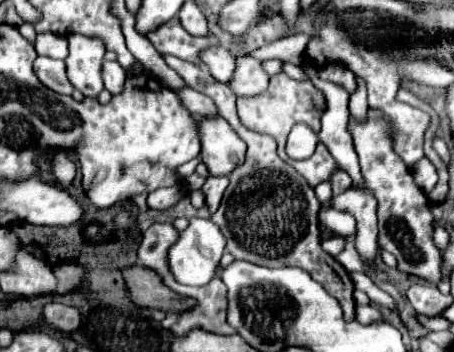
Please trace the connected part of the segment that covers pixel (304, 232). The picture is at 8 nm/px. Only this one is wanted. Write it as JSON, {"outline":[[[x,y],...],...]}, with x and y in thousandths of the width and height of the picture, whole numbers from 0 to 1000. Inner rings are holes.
{"outline":[[[366,162],[370,190],[379,190],[414,247],[458,270],[476,298],[485,327],[507,349],[507,361],[533,389],[546,412],[542,457],[507,491],[507,526],[489,560],[480,599],[467,611],[467,628],[489,651],[502,679],[498,707],[537,741],[555,741],[581,759],[665,759],[683,770],[696,798],[718,810],[718,827],[749,855],[762,912],[784,906],[784,861],[780,861],[780,804],[767,770],[731,736],[705,685],[705,645],[700,645],[700,599],[705,571],[692,554],[692,537],[674,526],[674,509],[634,463],[626,463],[608,440],[608,401],[595,384],[573,384],[542,366],[520,327],[520,276],[502,241],[476,230],[454,190],[419,185],[388,162]]]}

